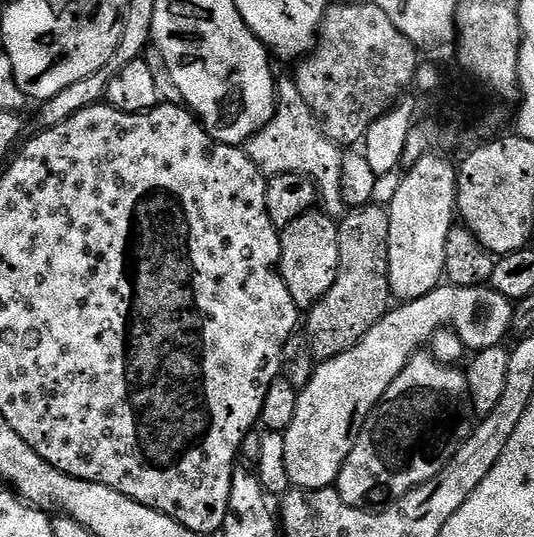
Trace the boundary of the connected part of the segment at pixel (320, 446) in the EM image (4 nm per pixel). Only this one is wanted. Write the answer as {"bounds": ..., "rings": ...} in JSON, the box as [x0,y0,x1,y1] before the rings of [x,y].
{"bounds":[284,285,514,491],"rings":[[[440,285],[426,296],[394,306],[366,333],[361,342],[356,343],[347,353],[334,359],[327,359],[316,364],[311,381],[297,392],[295,417],[284,431],[285,461],[287,477],[294,488],[303,491],[318,491],[324,487],[333,487],[339,473],[355,445],[361,427],[375,409],[375,405],[387,393],[391,381],[403,373],[409,360],[418,354],[433,338],[436,331],[452,329],[463,341],[466,352],[476,353],[483,349],[502,346],[505,337],[513,331],[514,300],[503,297],[491,285],[483,287],[455,287]]]}

